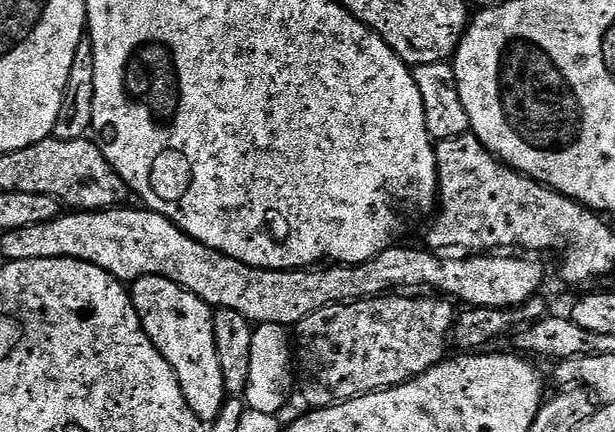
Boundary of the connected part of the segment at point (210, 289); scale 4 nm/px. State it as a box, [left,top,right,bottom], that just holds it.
[22,206,334,328]

